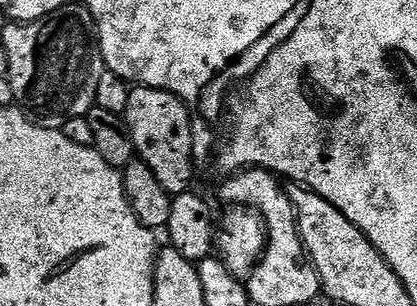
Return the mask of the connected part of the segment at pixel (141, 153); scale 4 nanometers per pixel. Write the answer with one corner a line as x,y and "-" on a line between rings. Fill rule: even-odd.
149,86
129,89
126,113
128,131
139,161
145,162
154,177
170,195
187,194
193,189
192,174
192,118
188,107
168,90
155,90

